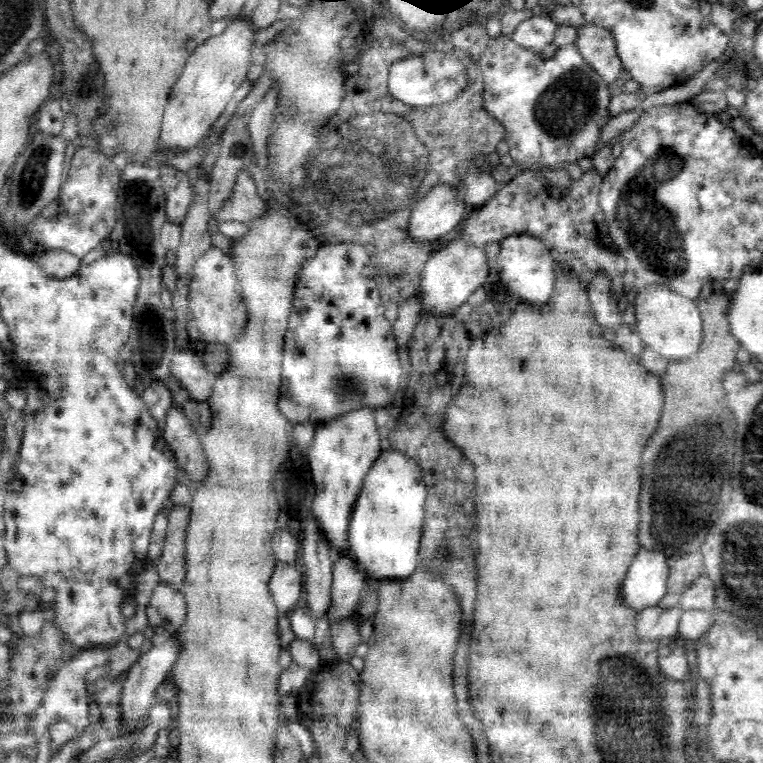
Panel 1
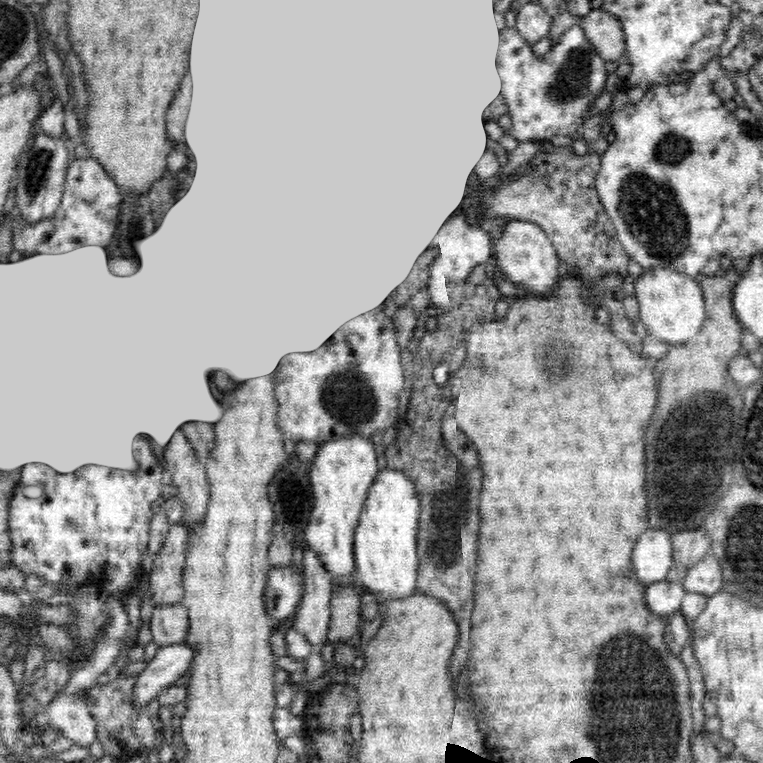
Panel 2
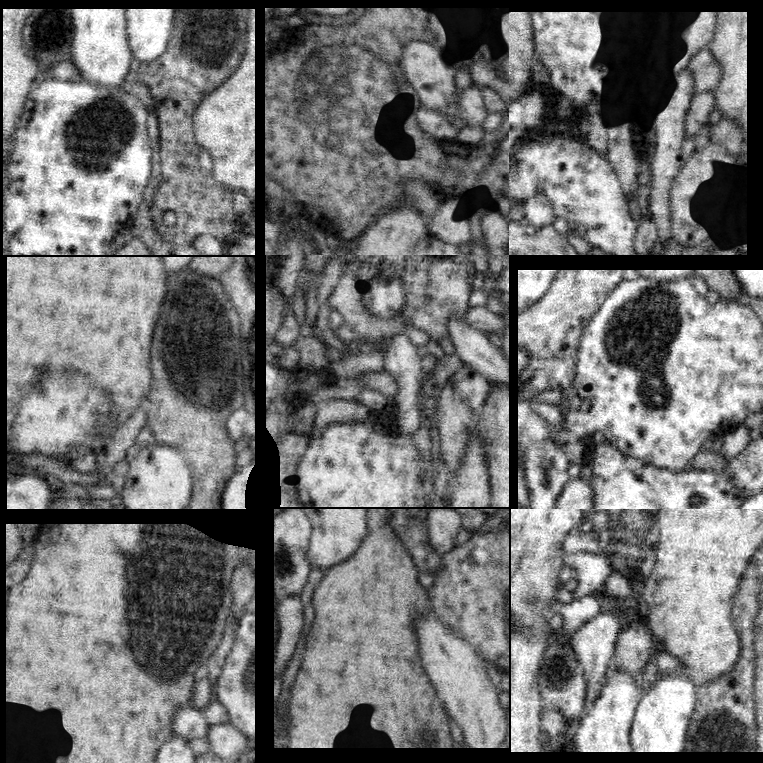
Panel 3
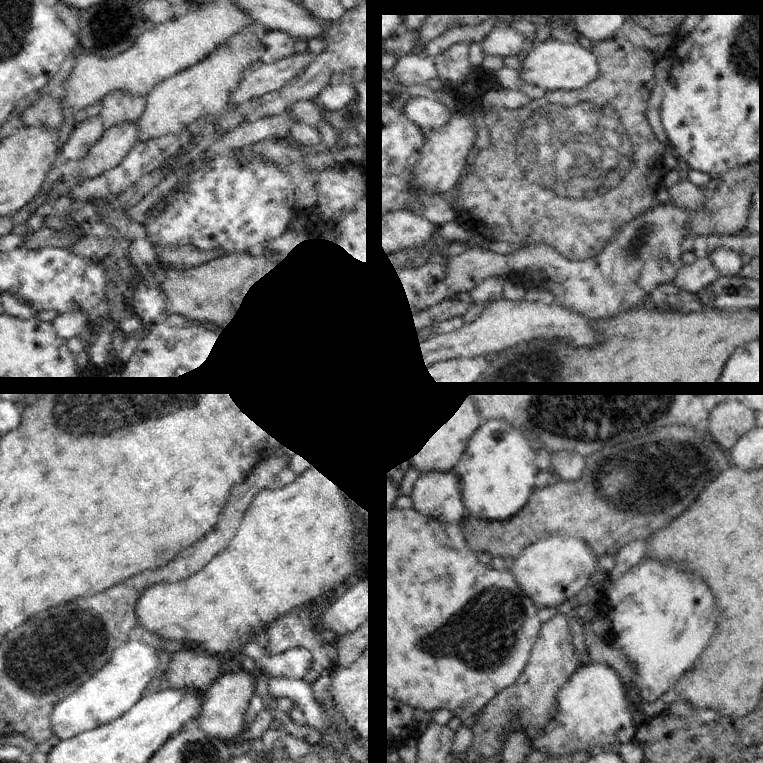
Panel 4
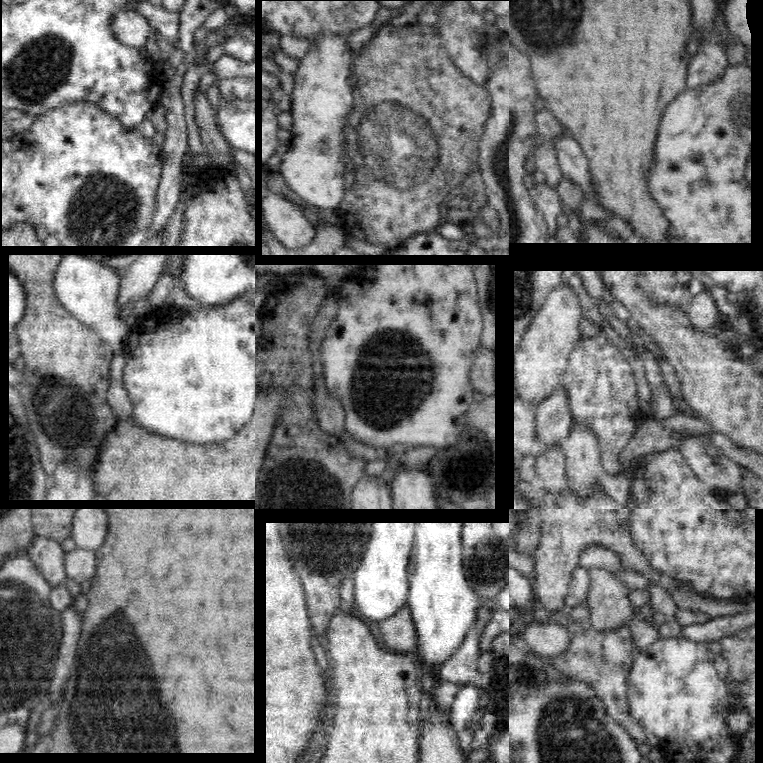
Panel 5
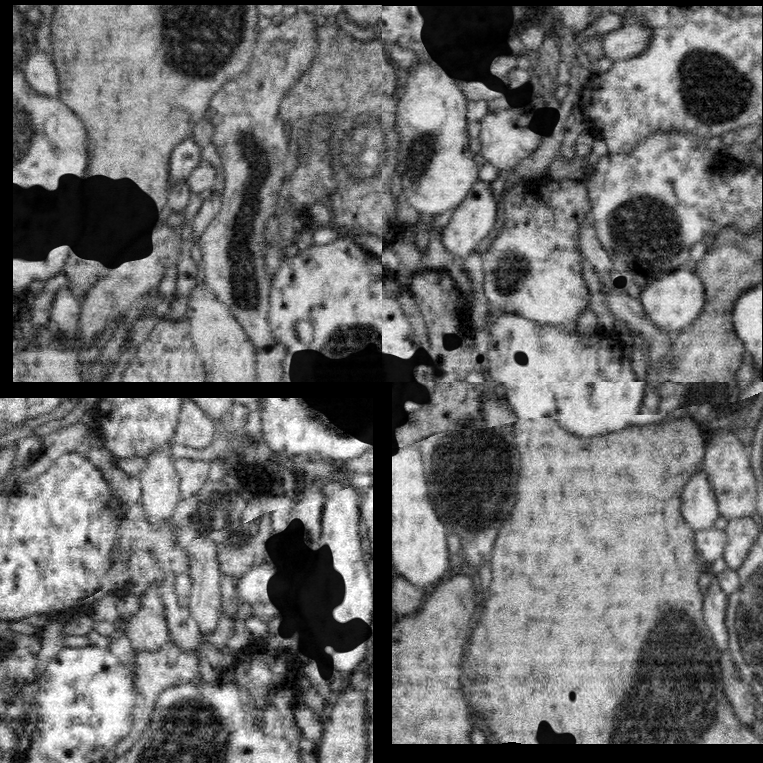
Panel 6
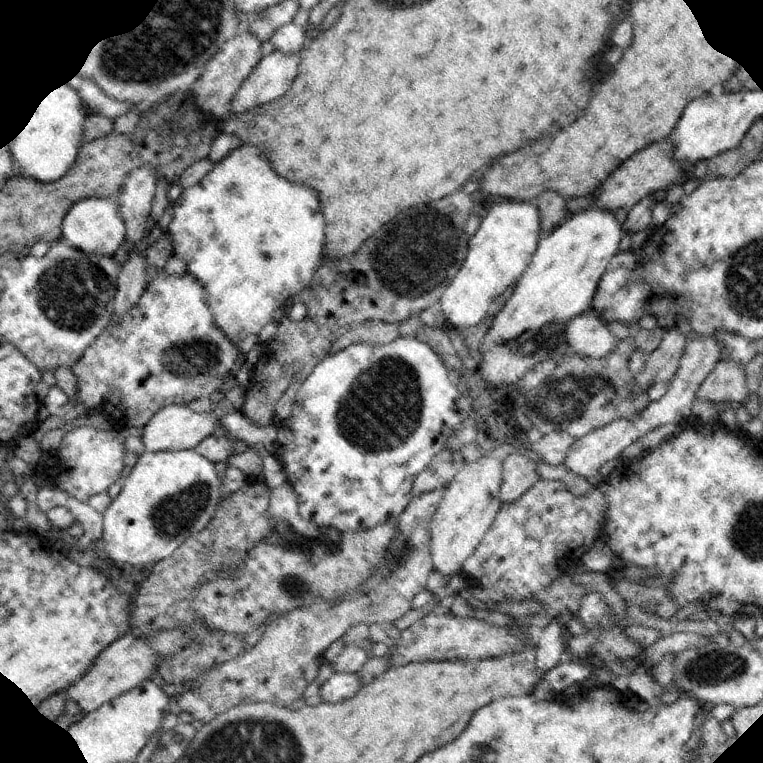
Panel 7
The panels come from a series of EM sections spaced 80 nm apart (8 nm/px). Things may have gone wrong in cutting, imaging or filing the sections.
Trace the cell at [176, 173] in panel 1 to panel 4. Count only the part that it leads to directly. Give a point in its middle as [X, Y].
[695, 278]

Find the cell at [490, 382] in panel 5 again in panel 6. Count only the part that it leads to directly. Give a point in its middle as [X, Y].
[269, 360]

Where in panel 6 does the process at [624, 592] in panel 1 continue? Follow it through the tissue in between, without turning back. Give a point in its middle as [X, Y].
[699, 507]

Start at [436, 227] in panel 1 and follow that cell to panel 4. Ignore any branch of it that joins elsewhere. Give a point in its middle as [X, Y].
[555, 64]

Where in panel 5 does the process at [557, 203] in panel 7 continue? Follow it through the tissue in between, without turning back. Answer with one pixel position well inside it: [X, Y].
[398, 632]

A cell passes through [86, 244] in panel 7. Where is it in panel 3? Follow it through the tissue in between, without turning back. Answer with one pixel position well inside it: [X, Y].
[158, 484]

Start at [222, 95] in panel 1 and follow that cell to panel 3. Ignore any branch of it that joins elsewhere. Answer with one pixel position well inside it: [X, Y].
[462, 681]

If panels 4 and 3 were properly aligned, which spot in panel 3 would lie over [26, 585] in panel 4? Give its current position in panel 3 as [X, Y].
[32, 265]

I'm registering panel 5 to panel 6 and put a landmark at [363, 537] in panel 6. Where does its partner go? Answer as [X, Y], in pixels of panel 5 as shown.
[416, 539]

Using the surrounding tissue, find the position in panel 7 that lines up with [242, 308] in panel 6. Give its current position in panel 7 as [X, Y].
[420, 536]

